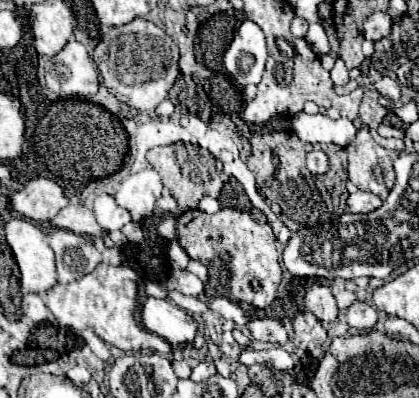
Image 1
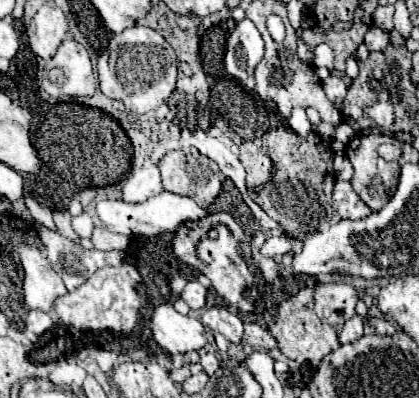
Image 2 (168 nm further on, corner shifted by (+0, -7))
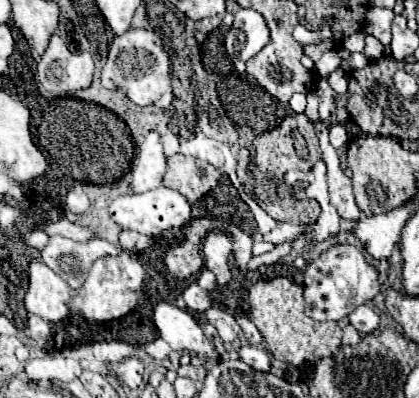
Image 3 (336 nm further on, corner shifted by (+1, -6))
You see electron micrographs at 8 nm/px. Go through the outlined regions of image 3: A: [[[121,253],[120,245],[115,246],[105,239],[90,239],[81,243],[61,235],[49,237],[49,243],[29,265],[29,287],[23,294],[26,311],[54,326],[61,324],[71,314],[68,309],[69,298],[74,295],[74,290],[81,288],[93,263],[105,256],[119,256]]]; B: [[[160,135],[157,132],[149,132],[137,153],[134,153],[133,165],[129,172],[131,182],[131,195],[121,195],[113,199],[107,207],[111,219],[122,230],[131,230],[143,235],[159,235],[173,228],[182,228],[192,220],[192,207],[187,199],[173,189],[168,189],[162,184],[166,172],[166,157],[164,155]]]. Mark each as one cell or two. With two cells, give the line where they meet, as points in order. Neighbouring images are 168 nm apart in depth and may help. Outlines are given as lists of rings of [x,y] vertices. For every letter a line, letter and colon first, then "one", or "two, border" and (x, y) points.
A: two, border (38, 256), (56, 272), (73, 290)
B: two, border (162, 185), (144, 192), (133, 193)

